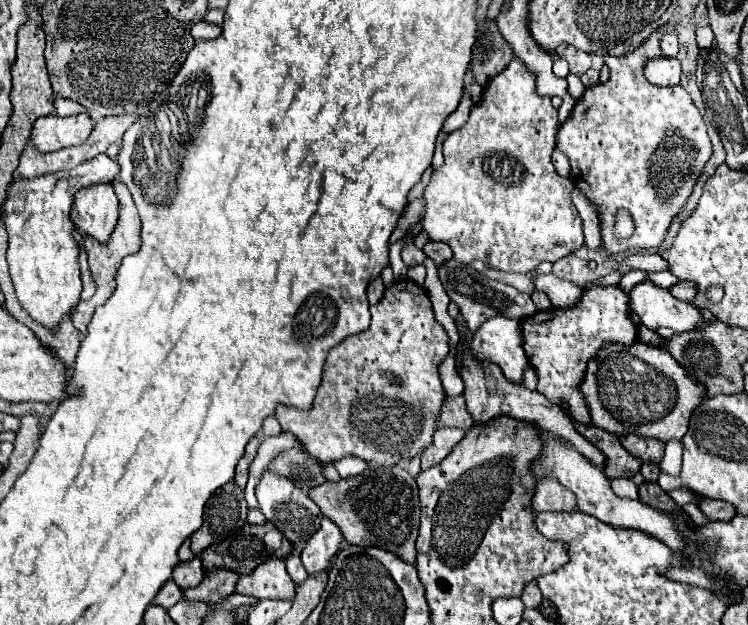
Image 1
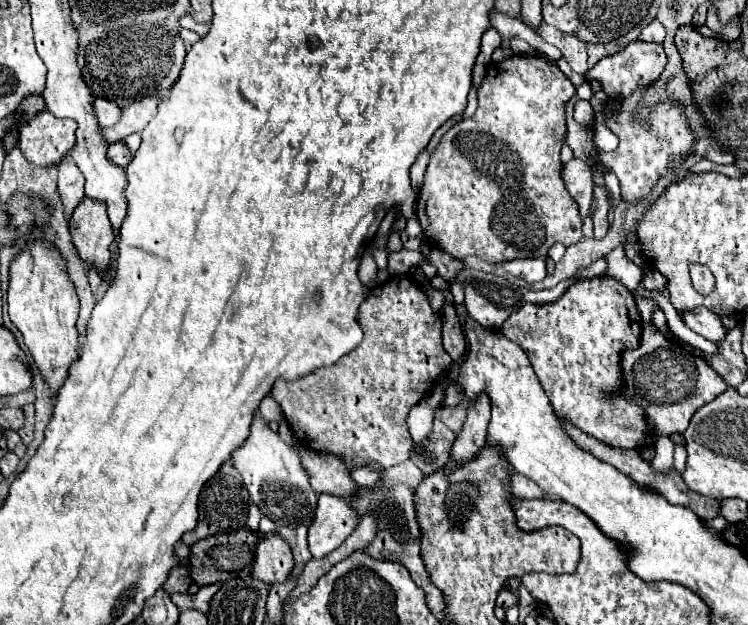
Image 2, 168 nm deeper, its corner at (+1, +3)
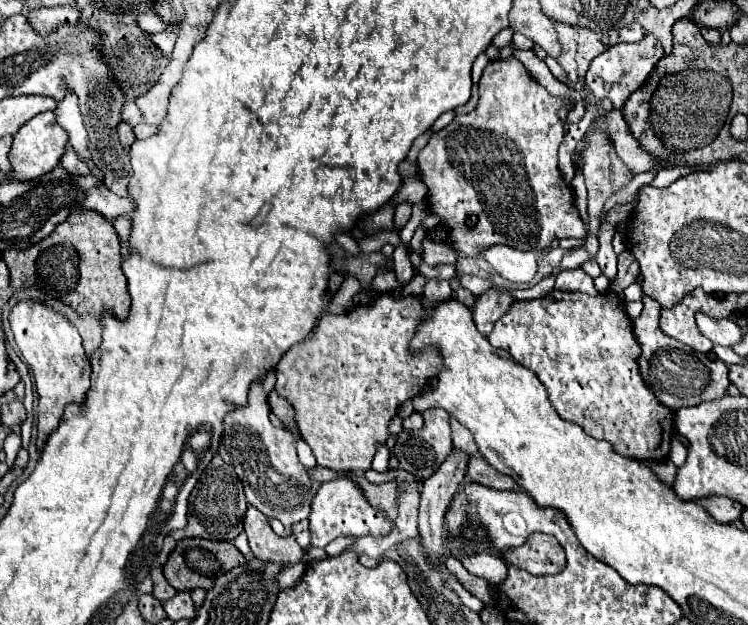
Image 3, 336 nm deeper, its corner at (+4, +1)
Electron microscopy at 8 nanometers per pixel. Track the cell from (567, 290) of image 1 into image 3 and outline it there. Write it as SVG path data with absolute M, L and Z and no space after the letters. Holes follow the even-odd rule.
M491 246L483 250L483 258L511 282L531 282L537 274L537 256L535 252L521 252L509 246Z

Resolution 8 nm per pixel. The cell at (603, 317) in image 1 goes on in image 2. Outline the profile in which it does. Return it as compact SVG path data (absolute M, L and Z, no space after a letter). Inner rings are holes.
M608 276L592 278L592 280L578 280L578 282L574 282L556 302L550 302L550 304L524 304L518 312L514 312L514 314L502 324L500 332L502 332L508 340L516 342L516 344L526 352L526 356L530 358L530 364L532 364L532 368L534 368L538 380L542 382L542 388L544 388L546 396L550 398L556 416L566 418L568 422L572 422L572 424L574 424L576 428L580 428L582 432L586 432L586 434L598 438L600 442L604 442L604 444L608 444L608 446L612 446L612 448L630 448L630 450L636 450L636 448L646 446L648 440L654 440L654 434L652 434L652 430L650 430L650 426L648 426L644 408L642 408L640 404L632 402L632 400L626 400L626 398L624 398L624 392L622 392L622 390L624 390L624 376L622 376L622 364L620 364L620 362L622 362L622 352L626 352L626 350L630 350L630 348L638 348L638 344L640 344L640 332L642 332L642 322L640 322L640 314L638 314L638 308L636 308L636 302L634 302L632 292L630 292L626 286L622 286L618 280L608 278Z

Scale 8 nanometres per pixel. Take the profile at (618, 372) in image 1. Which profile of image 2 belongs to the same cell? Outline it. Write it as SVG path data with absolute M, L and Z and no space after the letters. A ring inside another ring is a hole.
M652 322L642 328L642 344L636 350L624 352L622 370L626 396L644 406L648 424L656 436L670 436L676 432L682 434L692 414L728 388L724 378L720 378L716 370L706 364L704 356L688 352L678 342L662 334Z

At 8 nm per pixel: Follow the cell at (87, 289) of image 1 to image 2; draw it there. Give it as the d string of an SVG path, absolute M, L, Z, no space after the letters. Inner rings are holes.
M64 160L58 168L58 192L66 208L66 217L70 218L74 208L84 198L84 176L72 160Z

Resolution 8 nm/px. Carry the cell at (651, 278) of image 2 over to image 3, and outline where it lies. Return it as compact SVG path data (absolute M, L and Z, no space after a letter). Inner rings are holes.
M629 250L621 252L621 254L619 254L619 274L617 274L617 280L611 284L611 290L621 296L621 290L623 290L625 286L631 286L633 282L637 282L639 272L641 272L641 270L639 270L639 264L637 264L637 260L633 258L633 254L631 254Z

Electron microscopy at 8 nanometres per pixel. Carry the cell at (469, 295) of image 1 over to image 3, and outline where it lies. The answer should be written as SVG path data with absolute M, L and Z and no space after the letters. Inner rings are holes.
M489 288L483 294L475 296L475 304L471 308L473 312L473 320L477 324L477 330L481 334L489 334L495 326L495 322L509 310L509 306L515 302L513 294L509 294L507 290L499 290L499 288Z

